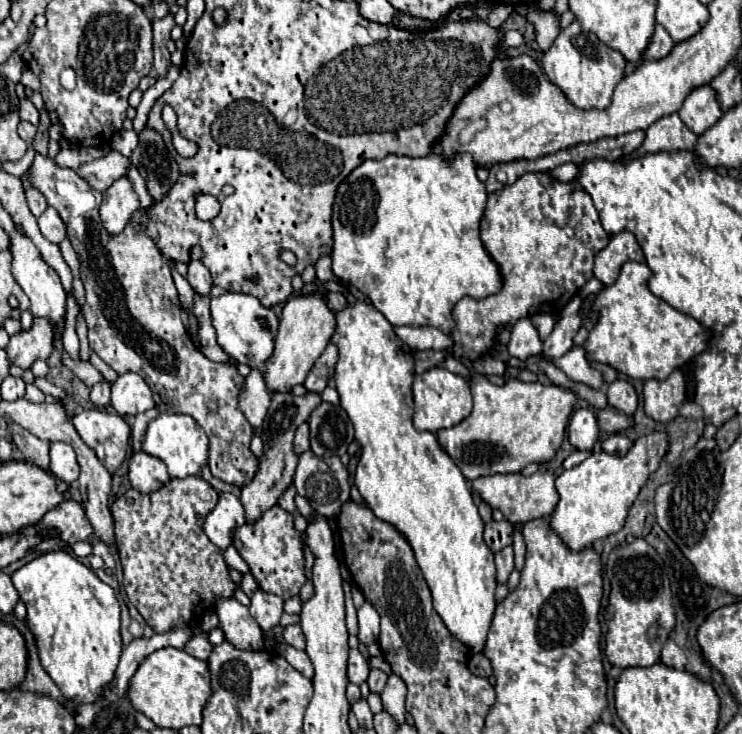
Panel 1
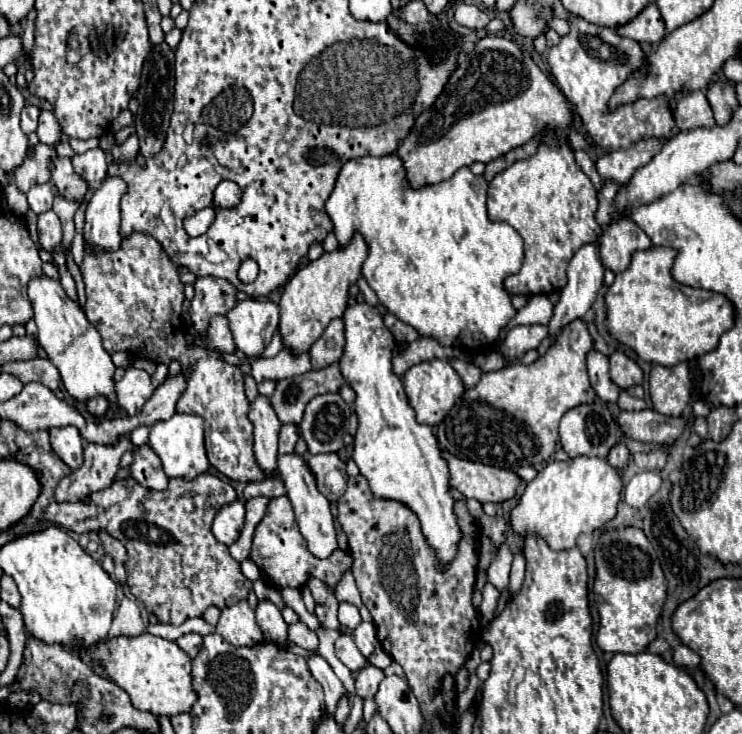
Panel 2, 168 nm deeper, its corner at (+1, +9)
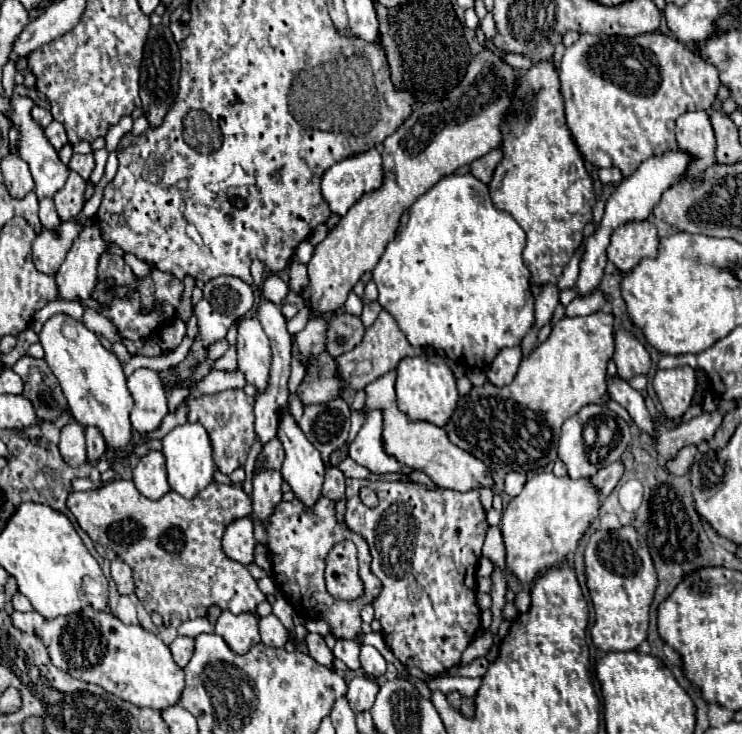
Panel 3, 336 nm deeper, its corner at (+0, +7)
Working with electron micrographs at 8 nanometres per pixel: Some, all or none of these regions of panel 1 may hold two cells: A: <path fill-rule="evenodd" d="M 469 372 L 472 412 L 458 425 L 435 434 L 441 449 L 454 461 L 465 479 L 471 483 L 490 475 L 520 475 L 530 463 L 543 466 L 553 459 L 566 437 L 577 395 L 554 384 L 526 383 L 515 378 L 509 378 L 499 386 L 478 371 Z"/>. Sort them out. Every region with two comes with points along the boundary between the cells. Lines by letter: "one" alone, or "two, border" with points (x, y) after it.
A: one

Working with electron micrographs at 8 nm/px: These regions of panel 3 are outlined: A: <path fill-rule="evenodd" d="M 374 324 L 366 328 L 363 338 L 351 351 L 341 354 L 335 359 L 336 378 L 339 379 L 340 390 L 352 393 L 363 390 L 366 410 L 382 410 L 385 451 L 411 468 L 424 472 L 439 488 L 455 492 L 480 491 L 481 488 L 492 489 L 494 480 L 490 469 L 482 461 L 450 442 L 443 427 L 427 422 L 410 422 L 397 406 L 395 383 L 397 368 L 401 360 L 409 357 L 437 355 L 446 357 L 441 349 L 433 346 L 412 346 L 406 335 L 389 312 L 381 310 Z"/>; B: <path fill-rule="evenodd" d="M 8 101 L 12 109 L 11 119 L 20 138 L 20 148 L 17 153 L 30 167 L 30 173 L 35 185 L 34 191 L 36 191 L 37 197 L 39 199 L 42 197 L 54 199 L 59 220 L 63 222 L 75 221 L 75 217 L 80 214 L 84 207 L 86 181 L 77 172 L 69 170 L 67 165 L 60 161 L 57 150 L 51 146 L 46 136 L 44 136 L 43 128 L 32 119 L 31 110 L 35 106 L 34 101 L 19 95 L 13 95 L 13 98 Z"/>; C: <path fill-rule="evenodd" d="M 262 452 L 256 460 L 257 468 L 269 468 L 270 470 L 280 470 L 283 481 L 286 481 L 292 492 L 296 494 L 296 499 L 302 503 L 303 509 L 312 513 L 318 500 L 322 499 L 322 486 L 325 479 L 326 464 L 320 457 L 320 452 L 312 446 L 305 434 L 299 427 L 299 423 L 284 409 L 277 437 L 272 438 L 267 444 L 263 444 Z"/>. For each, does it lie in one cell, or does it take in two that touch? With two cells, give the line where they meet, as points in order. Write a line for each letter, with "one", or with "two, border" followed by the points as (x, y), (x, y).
A: two, border (394, 370), (386, 371), (362, 389)
B: two, border (69, 170), (65, 182), (53, 197)
C: two, border (277, 436), (284, 450), (280, 470)

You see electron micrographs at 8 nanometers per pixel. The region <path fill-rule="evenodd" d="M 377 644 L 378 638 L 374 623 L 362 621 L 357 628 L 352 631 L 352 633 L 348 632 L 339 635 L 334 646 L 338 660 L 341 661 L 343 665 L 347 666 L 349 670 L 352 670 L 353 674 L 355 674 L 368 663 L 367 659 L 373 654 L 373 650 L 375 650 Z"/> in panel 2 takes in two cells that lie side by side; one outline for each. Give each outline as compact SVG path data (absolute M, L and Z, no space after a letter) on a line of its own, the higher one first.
M361 622L355 630L351 633L354 638L355 645L359 652L365 656L366 659L373 654L376 645L378 644L378 638L374 623Z
M350 632L339 635L334 646L338 660L347 666L349 670L352 670L353 674L357 673L358 670L361 670L368 663L365 656L357 649Z

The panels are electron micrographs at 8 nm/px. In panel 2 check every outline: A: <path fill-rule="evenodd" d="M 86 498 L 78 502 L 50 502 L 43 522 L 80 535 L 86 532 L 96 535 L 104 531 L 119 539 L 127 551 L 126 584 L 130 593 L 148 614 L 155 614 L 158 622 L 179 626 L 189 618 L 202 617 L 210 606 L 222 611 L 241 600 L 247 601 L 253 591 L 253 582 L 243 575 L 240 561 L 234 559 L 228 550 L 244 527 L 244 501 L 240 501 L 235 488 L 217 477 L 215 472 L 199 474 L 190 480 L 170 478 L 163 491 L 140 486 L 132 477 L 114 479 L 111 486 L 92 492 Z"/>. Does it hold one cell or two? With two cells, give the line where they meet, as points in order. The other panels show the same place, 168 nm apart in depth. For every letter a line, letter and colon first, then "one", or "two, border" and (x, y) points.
A: two, border (238, 499), (223, 505), (212, 519), (212, 533), (227, 547)

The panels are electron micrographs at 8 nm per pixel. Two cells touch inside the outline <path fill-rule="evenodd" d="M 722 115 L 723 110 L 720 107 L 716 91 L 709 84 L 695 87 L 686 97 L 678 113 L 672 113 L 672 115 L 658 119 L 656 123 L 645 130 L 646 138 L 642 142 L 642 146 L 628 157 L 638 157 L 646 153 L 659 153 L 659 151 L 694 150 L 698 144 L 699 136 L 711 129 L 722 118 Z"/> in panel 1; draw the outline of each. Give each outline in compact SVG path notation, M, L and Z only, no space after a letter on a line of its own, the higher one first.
M707 84L689 93L678 115L688 129L700 136L722 118L723 110L716 91Z
M678 113L658 119L645 130L646 138L642 146L628 157L638 157L646 153L659 153L659 151L694 150L698 144L699 136L684 125Z

